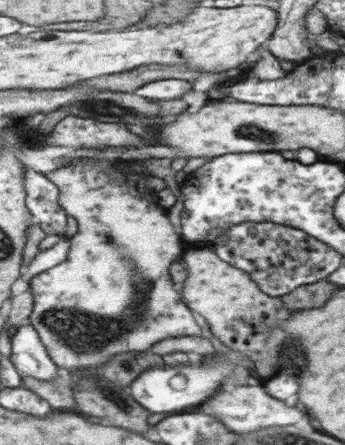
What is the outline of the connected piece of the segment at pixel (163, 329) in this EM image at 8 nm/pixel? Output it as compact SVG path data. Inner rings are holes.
M78 160L46 175L59 190L60 206L78 221L78 232L69 237L71 246L63 262L29 280L29 288L32 288L34 295L33 311L29 318L50 358L67 370L94 368L118 352L144 352L167 338L202 337L198 322L182 302L182 296L174 288L168 274L170 264L182 254L180 236L174 232L168 216L156 204L140 204L142 170L142 162L128 164L92 160L90 166ZM106 172L122 172L124 180L112 182Z

